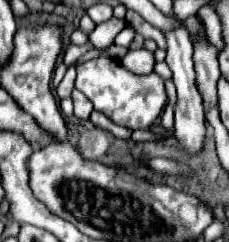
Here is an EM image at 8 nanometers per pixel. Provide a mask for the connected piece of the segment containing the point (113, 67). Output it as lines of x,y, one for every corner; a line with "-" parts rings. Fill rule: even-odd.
111,18
103,24
95,26
95,30
89,34
89,42
101,54
95,60
89,60
89,62
77,66
75,88
81,90
93,102
95,110
103,112
111,122
125,126
129,130
149,128
161,116
161,112
165,108
165,102
167,102
165,80
155,72
151,72
147,76
137,76
137,74
129,72
119,60
115,60
107,54
107,48
113,44
117,32
123,26
125,26
125,20
119,20
119,18

